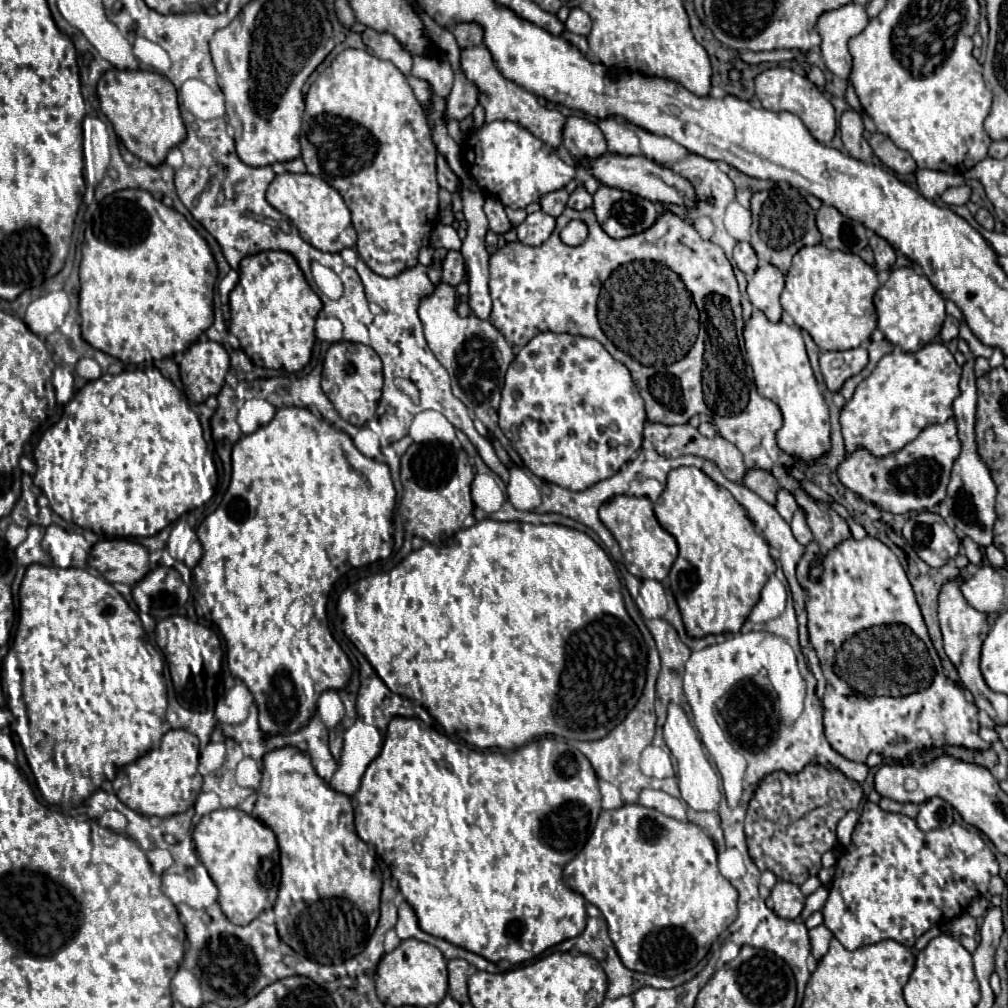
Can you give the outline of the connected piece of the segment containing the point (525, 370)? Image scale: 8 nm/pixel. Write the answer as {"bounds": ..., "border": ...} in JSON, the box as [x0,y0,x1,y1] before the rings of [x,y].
{"bounds":[499,331,645,491],"border":[[[545,331],[533,337],[507,369],[499,407],[499,427],[531,473],[543,481],[569,491],[585,491],[597,481],[611,477],[639,453],[645,423],[645,405],[631,381],[629,369],[615,361],[597,339]]]}

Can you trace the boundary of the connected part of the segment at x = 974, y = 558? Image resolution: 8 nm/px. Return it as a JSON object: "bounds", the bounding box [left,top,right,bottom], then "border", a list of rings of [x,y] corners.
{"bounds":[961,537,983,567],"border":[[[963,537],[961,545],[965,547],[965,555],[967,555],[967,559],[971,561],[971,565],[979,567],[979,565],[981,565],[981,561],[983,561],[983,553],[981,553],[981,547],[979,547],[975,541],[969,541],[969,537]]]}

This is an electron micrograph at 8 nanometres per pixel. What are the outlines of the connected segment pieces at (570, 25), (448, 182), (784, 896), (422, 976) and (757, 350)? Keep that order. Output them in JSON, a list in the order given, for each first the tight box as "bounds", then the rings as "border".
[{"bounds":[565,9,591,37],"border":[[[571,9],[569,13],[569,19],[565,21],[565,29],[575,33],[575,35],[581,35],[581,37],[587,37],[591,33],[591,17],[581,11],[581,9]]]},{"bounds":[437,161,459,191],"border":[[[437,161],[437,181],[443,189],[447,191],[459,191],[459,185],[457,185],[457,177],[453,175],[453,171],[447,167],[445,161]]]},{"bounds":[771,881,805,919],"border":[[[777,881],[777,885],[771,889],[773,899],[773,911],[783,919],[797,919],[805,905],[805,895],[801,889],[787,881]]]},{"bounds":[375,939,447,1007],"border":[[[405,939],[395,951],[385,953],[375,974],[377,997],[393,1007],[437,1005],[447,993],[447,961],[443,953],[437,947],[417,939]]]},{"bounds":[745,309,829,459],"border":[[[759,309],[745,321],[745,349],[753,367],[757,391],[775,401],[783,413],[783,427],[777,431],[777,445],[799,459],[817,459],[829,449],[829,407],[819,393],[801,329],[785,321],[771,323]]]}]

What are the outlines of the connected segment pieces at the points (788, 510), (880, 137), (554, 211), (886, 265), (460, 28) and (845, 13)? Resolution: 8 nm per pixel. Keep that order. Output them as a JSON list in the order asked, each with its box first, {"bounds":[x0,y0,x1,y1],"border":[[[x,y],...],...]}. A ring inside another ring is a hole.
[{"bounds":[775,489,797,523],"border":[[[781,489],[781,491],[777,493],[777,505],[775,505],[775,509],[777,509],[779,515],[789,523],[789,521],[793,519],[793,513],[797,511],[797,503],[795,503],[795,499],[793,499],[793,495],[791,495],[789,491]]]},{"bounds":[869,133,917,175],"border":[[[873,133],[869,139],[869,145],[873,153],[881,159],[881,163],[891,171],[901,175],[909,175],[917,171],[917,163],[913,161],[913,157],[907,151],[893,145],[893,141],[889,141],[889,137],[885,137],[883,133]]]},{"bounds":[541,189,569,217],"border":[[[559,189],[557,193],[549,193],[549,197],[541,199],[541,209],[551,217],[559,217],[567,207],[567,199],[569,199],[569,193],[565,189]]]},{"bounds":[869,231,895,271],"border":[[[869,231],[869,245],[875,253],[875,269],[877,271],[889,271],[895,263],[895,249],[879,235]]]},{"bounds":[453,23,483,49],"border":[[[459,23],[453,31],[457,43],[461,49],[465,47],[475,47],[483,43],[483,29],[477,23]]]},{"bounds":[815,3,869,111],"border":[[[847,3],[847,5],[843,5],[843,7],[835,9],[835,11],[827,11],[827,13],[823,13],[823,15],[819,17],[817,25],[815,25],[817,33],[821,35],[820,48],[825,66],[831,73],[833,73],[833,75],[841,77],[841,79],[847,83],[848,87],[845,95],[846,101],[852,109],[857,111],[860,111],[862,107],[848,79],[849,71],[851,71],[851,55],[849,55],[849,51],[847,51],[847,41],[849,41],[851,37],[859,35],[867,25],[869,25],[867,9],[865,9],[865,5],[859,5],[859,3]]]}]

